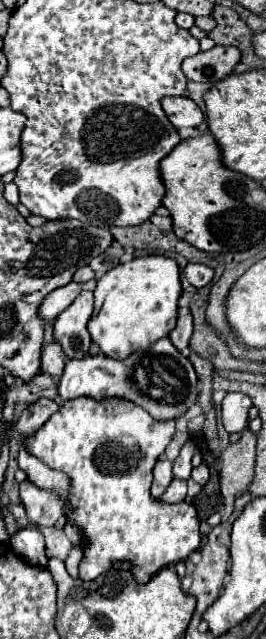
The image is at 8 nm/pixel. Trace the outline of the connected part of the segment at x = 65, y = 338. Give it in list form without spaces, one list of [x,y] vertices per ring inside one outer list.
[[[82,292],[54,322],[54,338],[62,344],[68,358],[88,356],[92,344],[88,334],[88,320],[94,312],[94,294]]]

